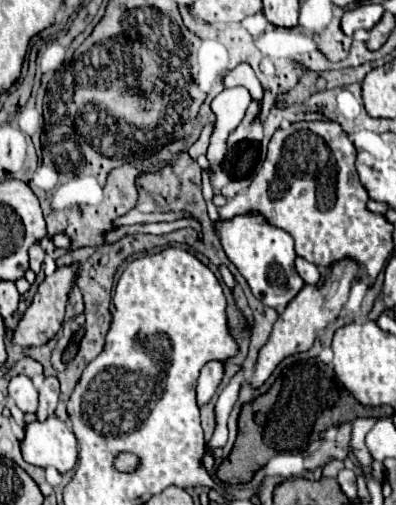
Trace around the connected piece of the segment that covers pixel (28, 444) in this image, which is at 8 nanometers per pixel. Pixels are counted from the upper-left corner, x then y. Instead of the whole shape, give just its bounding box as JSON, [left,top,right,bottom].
[20,415,78,473]

